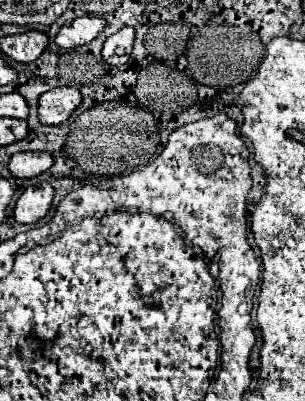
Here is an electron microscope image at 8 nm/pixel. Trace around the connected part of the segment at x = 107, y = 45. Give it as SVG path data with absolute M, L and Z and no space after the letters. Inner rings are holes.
M121 27L117 33L107 37L103 43L103 49L101 49L103 61L109 65L125 63L131 53L131 47L133 47L133 37L135 37L133 27ZM117 49L123 49L123 55L117 55Z

